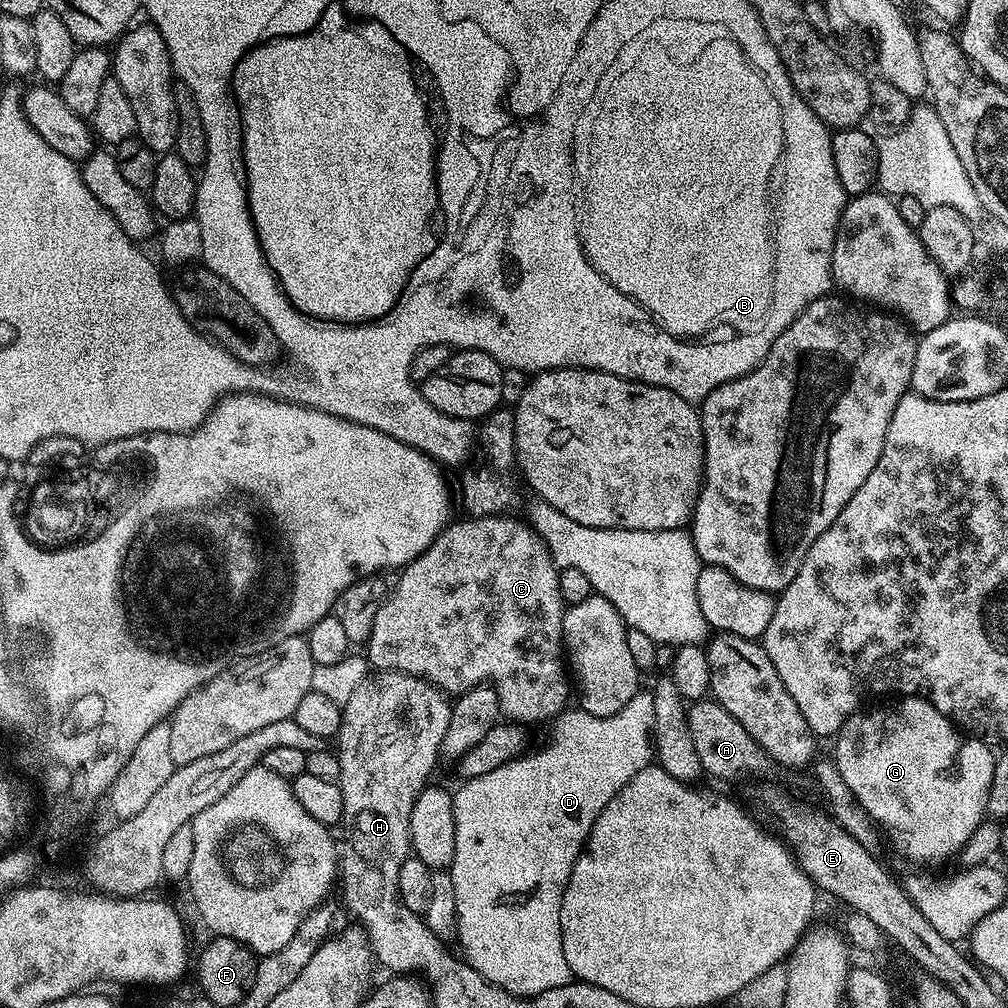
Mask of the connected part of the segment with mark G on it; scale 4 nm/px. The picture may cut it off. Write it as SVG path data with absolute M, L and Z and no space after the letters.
M905 696L897 699L897 704L888 704L885 708L868 708L853 712L852 716L834 737L836 743L836 756L834 763L836 772L842 776L846 786L853 792L854 798L865 808L872 822L882 829L887 843L893 848L896 847L908 860L913 860L916 864L940 864L943 860L955 857L978 830L978 826L984 819L988 811L988 795L990 794L990 778L994 778L994 766L996 756L991 752L989 745L979 738L969 738L961 729L957 728L948 717L943 716L939 710L922 696Z

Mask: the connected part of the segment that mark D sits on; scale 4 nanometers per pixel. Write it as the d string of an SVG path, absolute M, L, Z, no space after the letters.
M641 690L636 693L618 714L613 716L592 716L586 711L565 710L560 713L555 721L556 733L552 736L552 741L545 746L541 752L524 754L512 760L496 770L492 770L482 777L465 779L460 789L455 789L452 805L454 806L454 862L451 866L452 881L454 882L454 902L458 906L456 915L456 935L455 939L460 940L459 951L463 959L482 978L486 978L492 984L504 988L507 992L521 998L531 998L537 996L539 992L545 992L551 988L560 988L563 984L569 983L573 979L570 966L566 966L566 954L562 954L562 930L560 929L560 911L562 910L562 894L566 890L566 882L572 873L574 862L579 858L584 850L584 843L588 840L590 830L602 814L602 810L638 774L638 770L649 767L650 761L654 756L654 744L650 739L652 736L652 723L654 722L654 706L652 705L651 691Z

